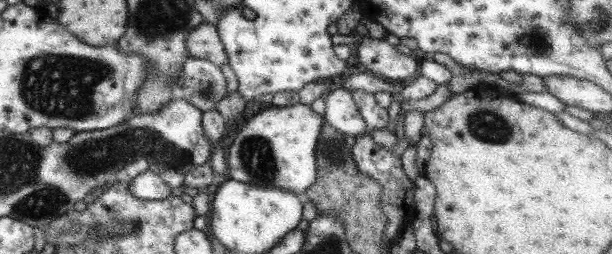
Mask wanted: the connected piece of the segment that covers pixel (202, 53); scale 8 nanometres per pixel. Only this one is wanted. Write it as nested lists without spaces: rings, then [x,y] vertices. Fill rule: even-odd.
[[[201,23],[190,30],[185,45],[188,55],[192,58],[207,60],[217,67],[227,64],[224,47],[213,25]]]

